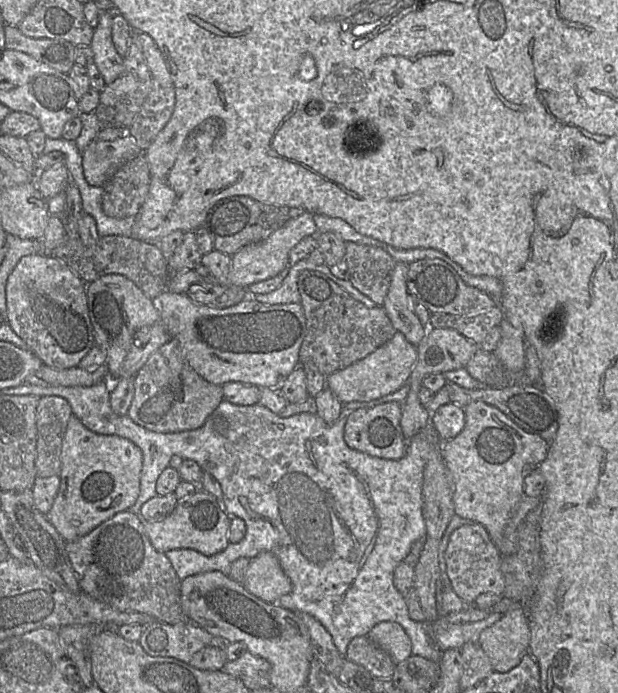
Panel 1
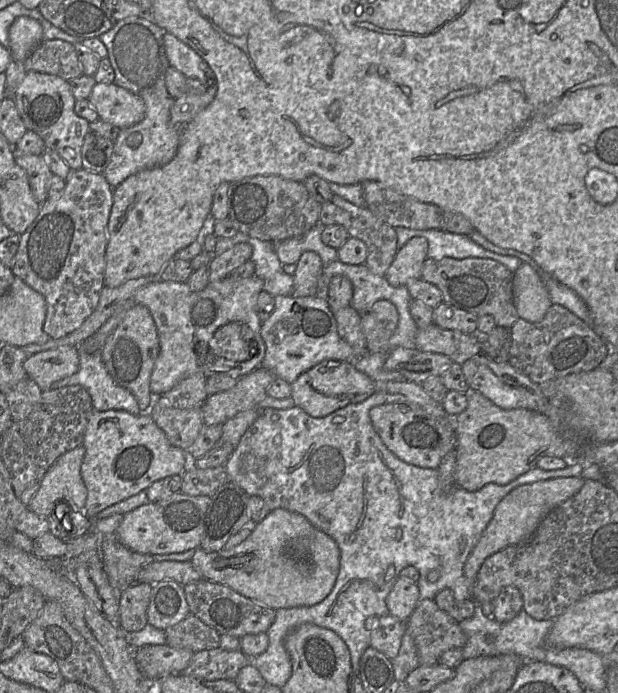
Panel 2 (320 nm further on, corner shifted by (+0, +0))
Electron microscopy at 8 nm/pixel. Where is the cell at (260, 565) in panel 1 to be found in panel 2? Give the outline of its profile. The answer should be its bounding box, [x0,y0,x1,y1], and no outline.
[190,508,340,610]

